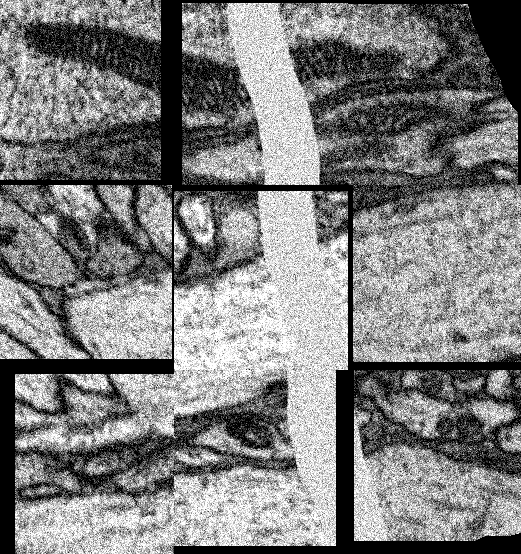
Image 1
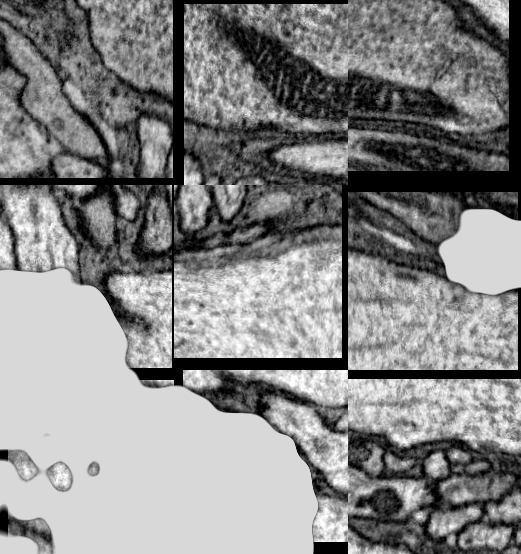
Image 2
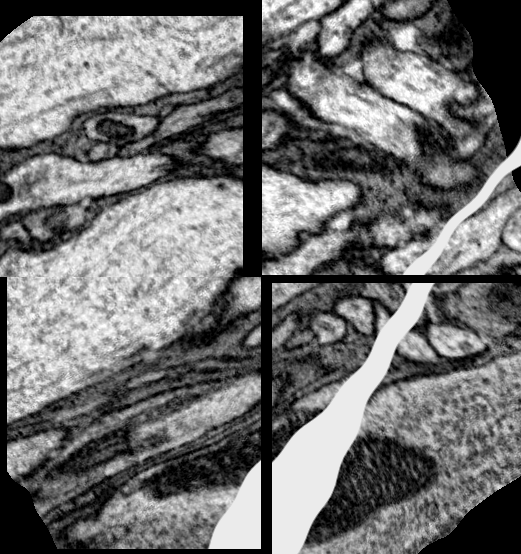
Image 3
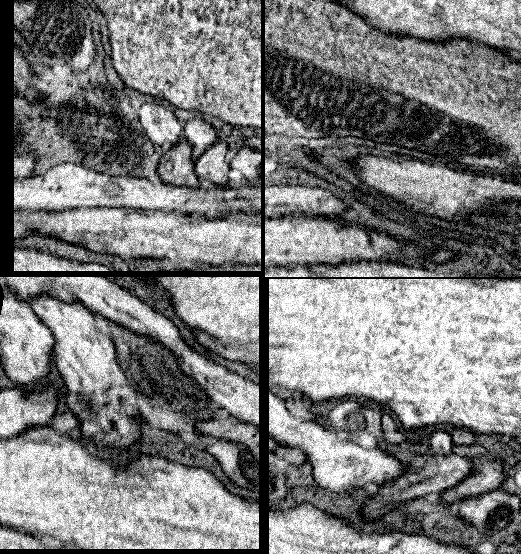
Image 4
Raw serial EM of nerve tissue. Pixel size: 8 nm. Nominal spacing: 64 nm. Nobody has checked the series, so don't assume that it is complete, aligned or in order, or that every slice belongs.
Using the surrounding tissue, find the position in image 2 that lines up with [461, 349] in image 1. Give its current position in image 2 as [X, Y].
[403, 423]

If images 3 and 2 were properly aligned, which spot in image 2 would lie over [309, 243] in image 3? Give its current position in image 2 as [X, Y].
[184, 259]

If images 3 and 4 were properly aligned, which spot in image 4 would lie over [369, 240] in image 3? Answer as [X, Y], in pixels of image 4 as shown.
[159, 227]

